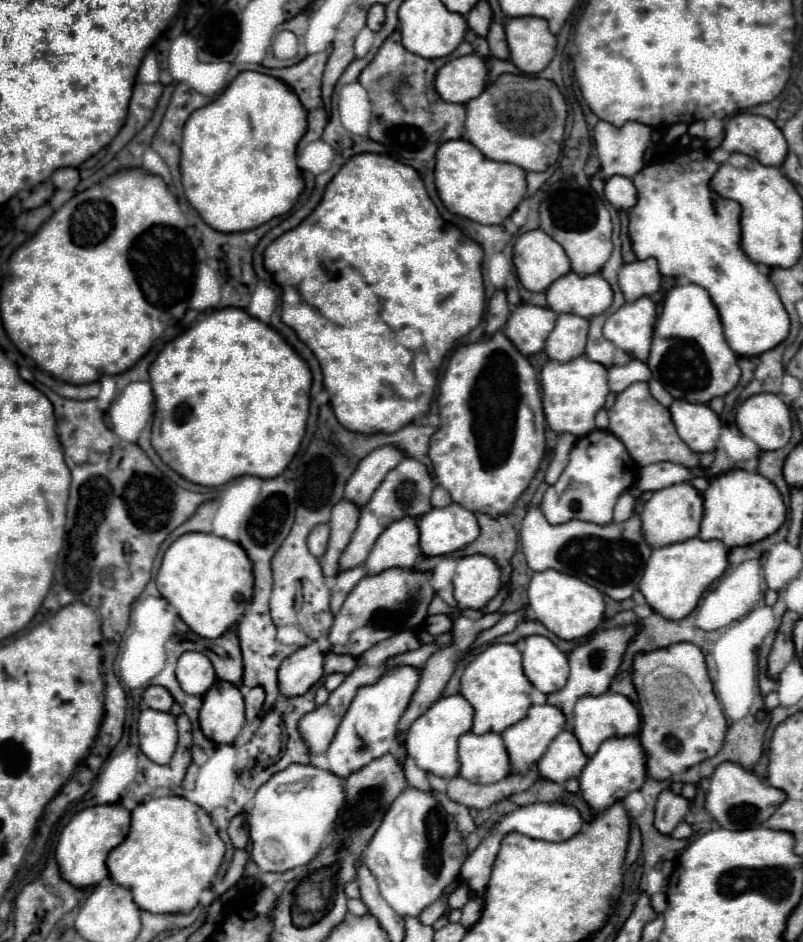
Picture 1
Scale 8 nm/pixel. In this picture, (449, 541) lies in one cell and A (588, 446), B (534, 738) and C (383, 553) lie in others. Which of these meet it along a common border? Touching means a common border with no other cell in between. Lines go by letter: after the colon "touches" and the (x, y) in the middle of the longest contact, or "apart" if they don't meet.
A: apart
B: apart
C: touches (418, 538)

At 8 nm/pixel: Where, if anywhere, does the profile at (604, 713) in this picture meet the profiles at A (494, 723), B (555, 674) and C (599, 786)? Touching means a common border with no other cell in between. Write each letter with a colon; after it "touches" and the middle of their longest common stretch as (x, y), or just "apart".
A: apart
B: apart
C: touches (610, 738)

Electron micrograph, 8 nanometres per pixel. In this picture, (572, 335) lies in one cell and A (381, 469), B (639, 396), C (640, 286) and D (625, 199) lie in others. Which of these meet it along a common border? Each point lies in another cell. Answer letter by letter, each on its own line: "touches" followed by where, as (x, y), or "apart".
A: apart
B: apart
C: apart
D: apart

